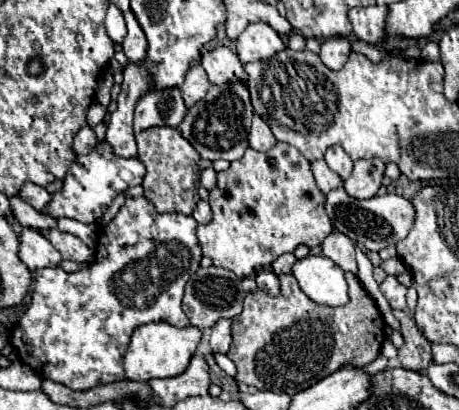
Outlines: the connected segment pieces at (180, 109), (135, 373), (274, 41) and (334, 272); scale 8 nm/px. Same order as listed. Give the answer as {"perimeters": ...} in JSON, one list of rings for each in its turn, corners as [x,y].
{"perimeters":[[[[179,88],[147,92],[135,106],[133,132],[141,132],[151,126],[173,126],[177,128],[187,112]]],[[[153,322],[153,324],[139,326],[125,354],[125,376],[129,380],[149,382],[151,378],[169,378],[169,376],[183,374],[191,358],[195,356],[201,338],[203,338],[203,330],[199,330],[197,326],[177,328],[167,322]]],[[[263,22],[247,26],[247,30],[237,38],[237,56],[243,64],[253,60],[269,60],[281,50],[285,50],[283,40],[271,26]]],[[[307,256],[293,266],[301,290],[321,306],[345,306],[349,302],[349,286],[345,272],[325,256]]]]}

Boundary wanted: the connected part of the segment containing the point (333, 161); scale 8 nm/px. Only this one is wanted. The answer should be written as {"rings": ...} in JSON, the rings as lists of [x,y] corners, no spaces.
{"rings":[[[331,146],[331,150],[327,150],[325,154],[325,162],[329,164],[329,168],[333,172],[337,172],[343,180],[349,178],[351,170],[353,170],[353,162],[349,158],[349,154],[341,148],[341,146]]]}

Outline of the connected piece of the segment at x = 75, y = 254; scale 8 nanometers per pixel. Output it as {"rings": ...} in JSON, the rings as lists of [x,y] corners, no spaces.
{"rings":[[[51,228],[47,238],[61,252],[63,260],[75,260],[75,262],[91,262],[93,260],[93,250],[73,234],[61,232],[59,228]]]}

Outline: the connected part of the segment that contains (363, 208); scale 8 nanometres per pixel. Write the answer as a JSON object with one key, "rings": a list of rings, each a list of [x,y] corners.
{"rings":[[[337,188],[325,194],[325,210],[335,230],[349,236],[351,240],[365,246],[367,250],[375,250],[375,252],[401,242],[409,234],[415,218],[415,208],[411,200],[399,194],[385,194],[385,196],[373,196],[369,200],[355,200],[347,196],[343,188]]]}

